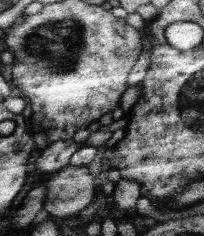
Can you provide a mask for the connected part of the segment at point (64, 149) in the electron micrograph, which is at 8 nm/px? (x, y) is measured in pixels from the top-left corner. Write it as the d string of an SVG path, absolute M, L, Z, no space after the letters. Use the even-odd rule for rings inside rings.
M73 139L49 143L35 158L36 169L44 173L59 172L69 165L70 157L81 147Z

